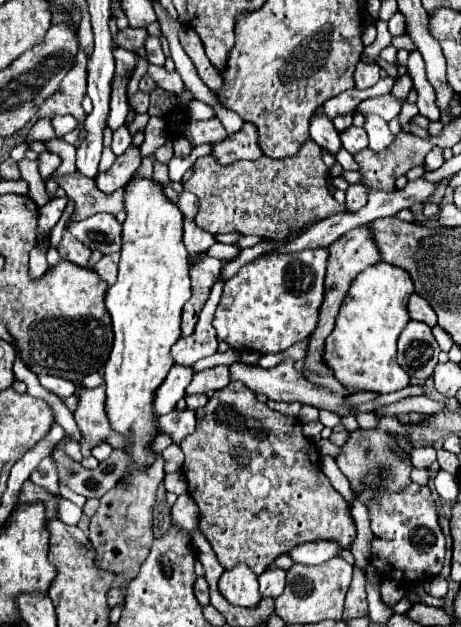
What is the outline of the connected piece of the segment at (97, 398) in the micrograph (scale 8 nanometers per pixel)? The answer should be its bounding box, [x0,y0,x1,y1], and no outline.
[75,386,111,458]

